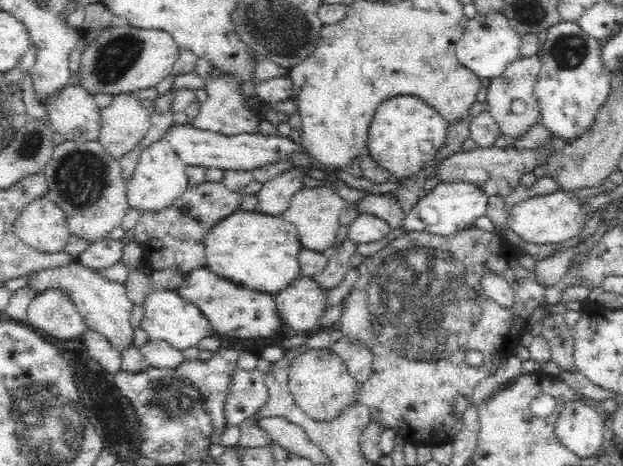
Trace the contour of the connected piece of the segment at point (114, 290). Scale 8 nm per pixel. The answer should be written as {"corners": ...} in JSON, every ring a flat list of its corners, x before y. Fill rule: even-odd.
{"corners":[[75,258,68,266,47,268,39,272,27,272,27,287,36,293,43,294,49,289,61,290,75,306,79,314,87,323,88,328,103,334,107,340,115,345,117,350,123,350,133,345,134,329,131,327,130,316,133,303,127,295,124,284,107,280,99,271,87,268]]}

